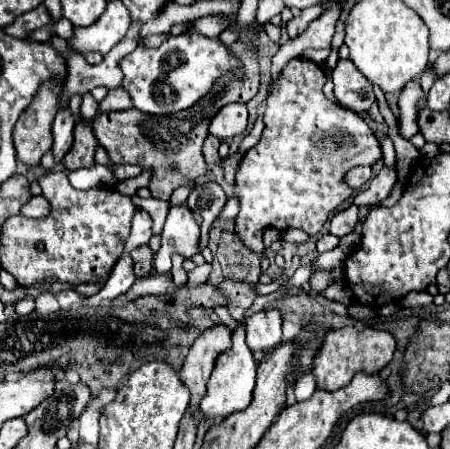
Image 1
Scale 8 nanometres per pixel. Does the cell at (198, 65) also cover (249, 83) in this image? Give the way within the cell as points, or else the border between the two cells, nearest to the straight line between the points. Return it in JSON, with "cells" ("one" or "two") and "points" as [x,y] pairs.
{"cells":"two","points":[[193,105],[212,89],[213,83],[221,75],[228,72],[236,73],[238,76],[244,75],[242,63],[228,52],[228,48]]}

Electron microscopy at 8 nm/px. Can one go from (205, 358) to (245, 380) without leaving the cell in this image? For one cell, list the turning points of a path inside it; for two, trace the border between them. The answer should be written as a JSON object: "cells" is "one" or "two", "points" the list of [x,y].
{"cells":"two","points":[[200,414],[200,404],[205,398],[206,386],[215,366],[216,358],[231,348],[232,332]]}

